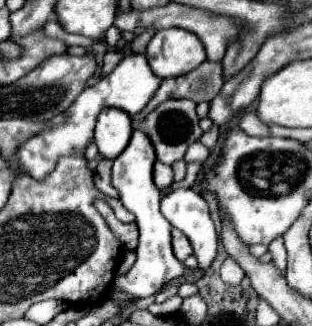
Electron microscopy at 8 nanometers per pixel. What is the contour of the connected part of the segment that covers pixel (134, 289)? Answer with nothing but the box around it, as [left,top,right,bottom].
[111,131,195,297]

